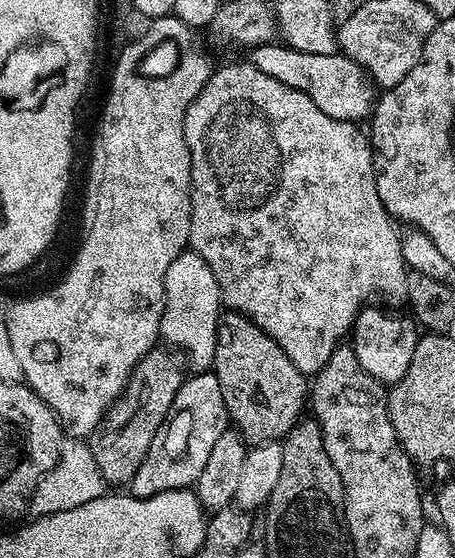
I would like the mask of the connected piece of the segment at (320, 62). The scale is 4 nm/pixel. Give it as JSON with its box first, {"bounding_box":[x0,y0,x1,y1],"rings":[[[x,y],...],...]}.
{"bounding_box":[248,44,376,124],"rings":[[[267,44],[255,46],[249,51],[248,58],[253,66],[260,68],[260,72],[304,92],[304,96],[308,96],[320,112],[336,120],[358,124],[361,118],[366,120],[371,117],[376,105],[376,87],[370,75],[341,52],[316,56],[316,52],[300,52],[285,44]]]}

